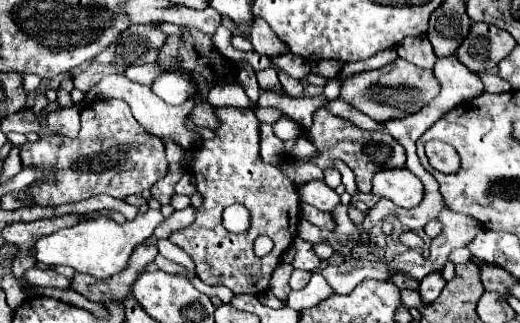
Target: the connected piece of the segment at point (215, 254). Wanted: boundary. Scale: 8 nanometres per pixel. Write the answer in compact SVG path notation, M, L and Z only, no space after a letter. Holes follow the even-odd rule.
M215 108L215 116L219 120L215 136L191 150L191 160L187 164L187 172L195 178L195 188L203 196L203 204L195 208L193 224L175 230L169 240L191 256L195 272L205 284L223 284L235 294L259 296L269 288L271 274L281 254L297 236L297 224L301 220L299 194L295 184L277 166L261 162L259 120L253 110ZM231 204L243 204L249 210L251 226L243 234L231 234L221 222L223 210ZM261 234L275 242L273 250L263 258L253 252L253 242Z

